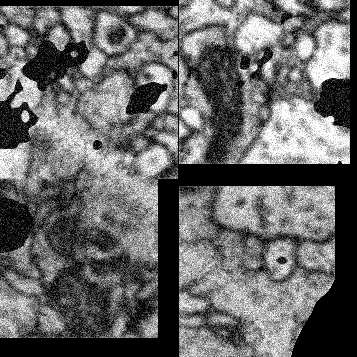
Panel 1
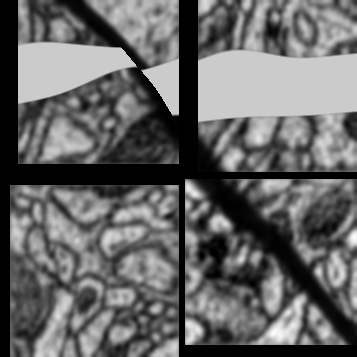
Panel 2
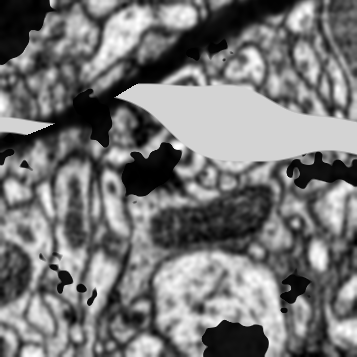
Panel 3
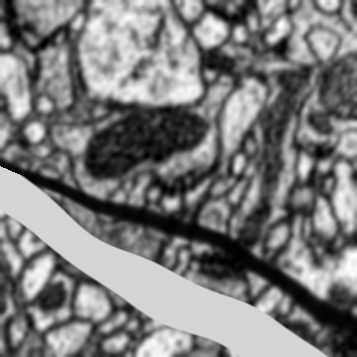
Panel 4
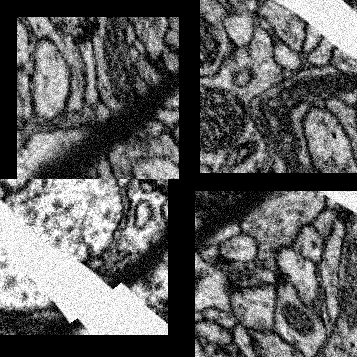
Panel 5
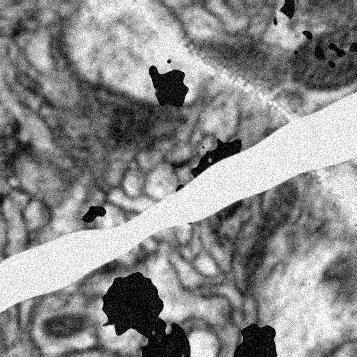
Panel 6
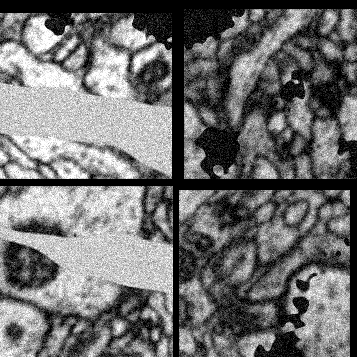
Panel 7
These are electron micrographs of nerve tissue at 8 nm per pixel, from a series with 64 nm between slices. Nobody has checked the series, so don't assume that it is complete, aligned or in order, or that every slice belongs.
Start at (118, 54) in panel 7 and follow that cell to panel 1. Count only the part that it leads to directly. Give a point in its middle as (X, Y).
(91, 64)

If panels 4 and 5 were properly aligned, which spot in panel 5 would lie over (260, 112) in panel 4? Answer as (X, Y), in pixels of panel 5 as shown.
(304, 135)

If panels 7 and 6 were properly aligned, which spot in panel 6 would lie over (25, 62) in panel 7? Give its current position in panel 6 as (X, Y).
(204, 310)

